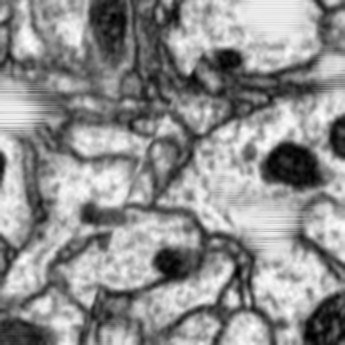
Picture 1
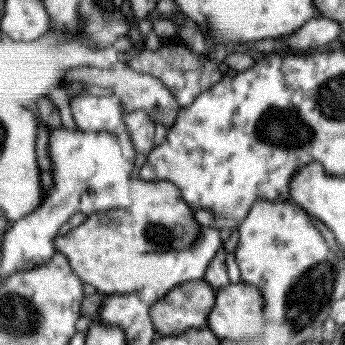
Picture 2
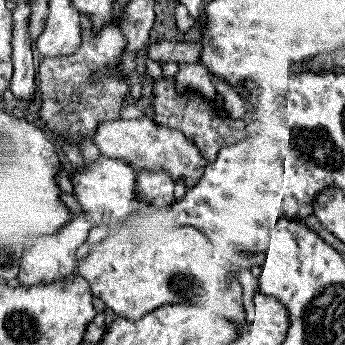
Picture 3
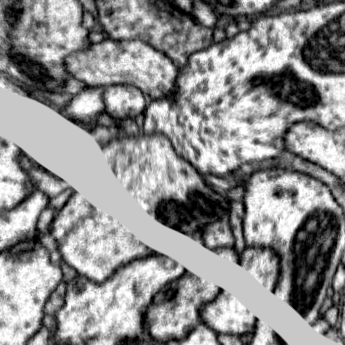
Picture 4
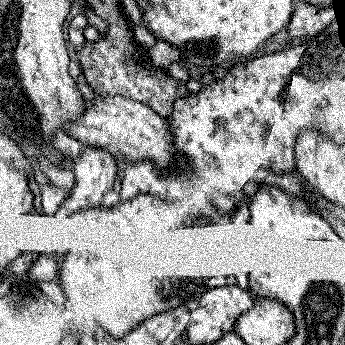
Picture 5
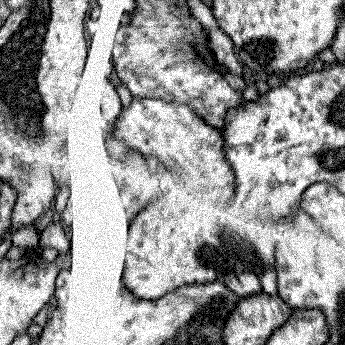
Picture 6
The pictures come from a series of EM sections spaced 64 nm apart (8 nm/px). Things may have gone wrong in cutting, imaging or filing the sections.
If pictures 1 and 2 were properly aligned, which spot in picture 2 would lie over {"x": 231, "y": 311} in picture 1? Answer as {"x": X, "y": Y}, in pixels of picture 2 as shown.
{"x": 219, "y": 285}

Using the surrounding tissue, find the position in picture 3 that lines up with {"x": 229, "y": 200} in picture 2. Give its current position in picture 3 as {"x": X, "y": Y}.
{"x": 250, "y": 239}

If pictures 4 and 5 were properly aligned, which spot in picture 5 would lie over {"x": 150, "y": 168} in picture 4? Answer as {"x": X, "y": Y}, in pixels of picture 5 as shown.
{"x": 131, "y": 227}

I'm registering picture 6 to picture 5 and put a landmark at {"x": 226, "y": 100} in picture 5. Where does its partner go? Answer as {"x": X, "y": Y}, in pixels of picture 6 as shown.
{"x": 272, "y": 110}

